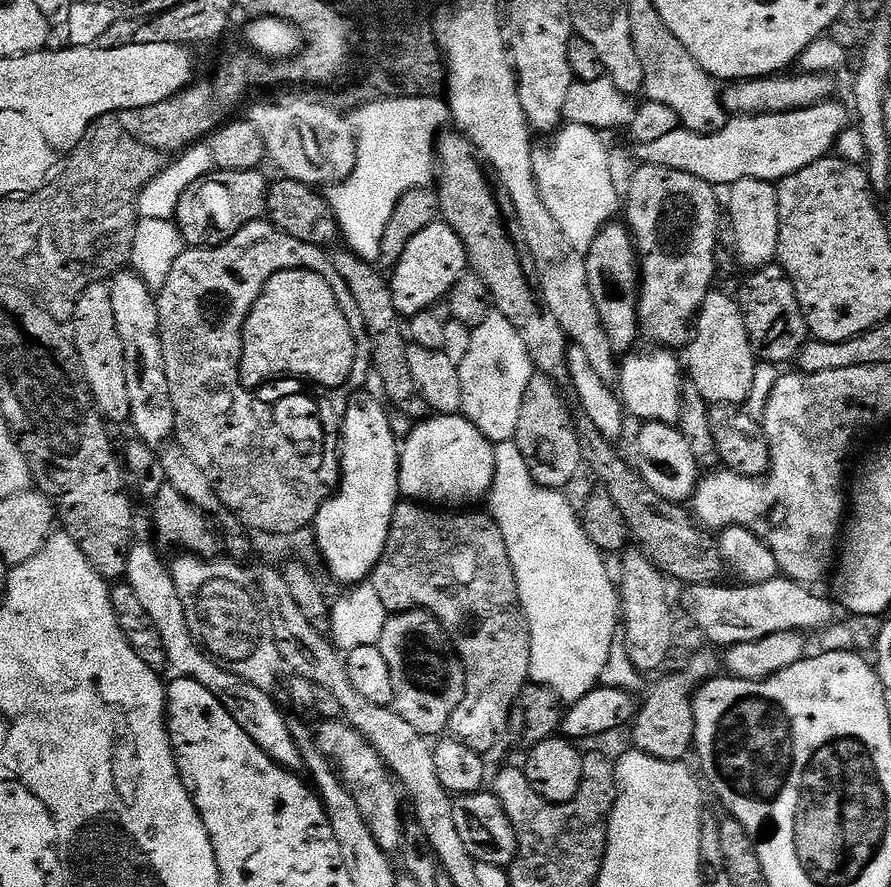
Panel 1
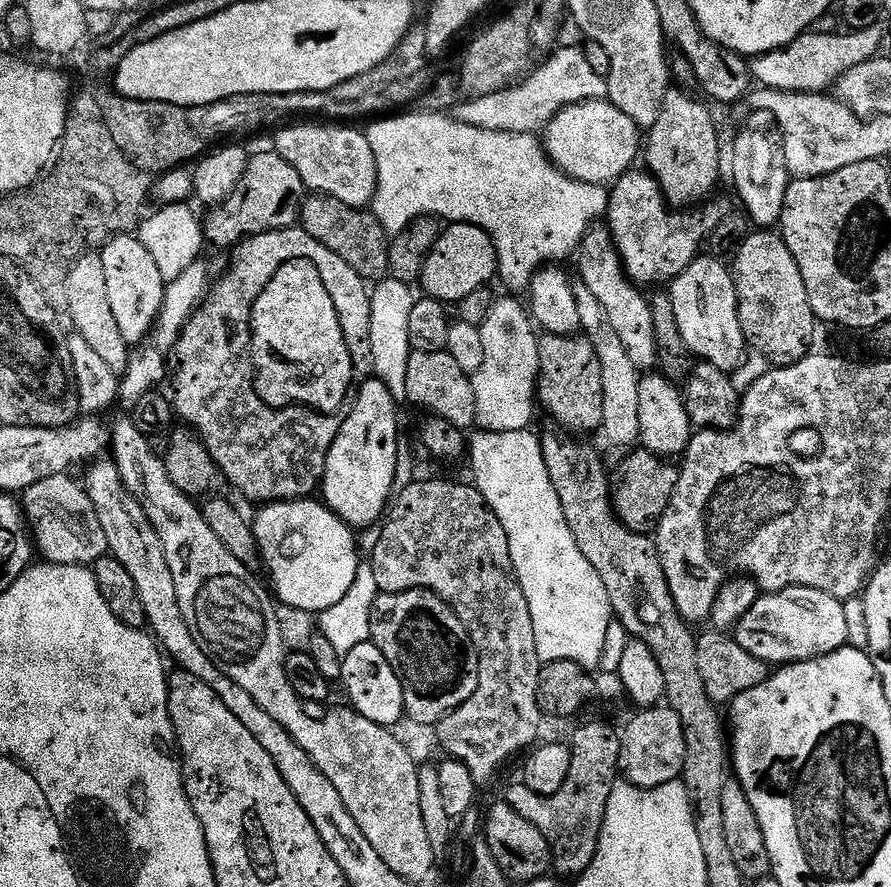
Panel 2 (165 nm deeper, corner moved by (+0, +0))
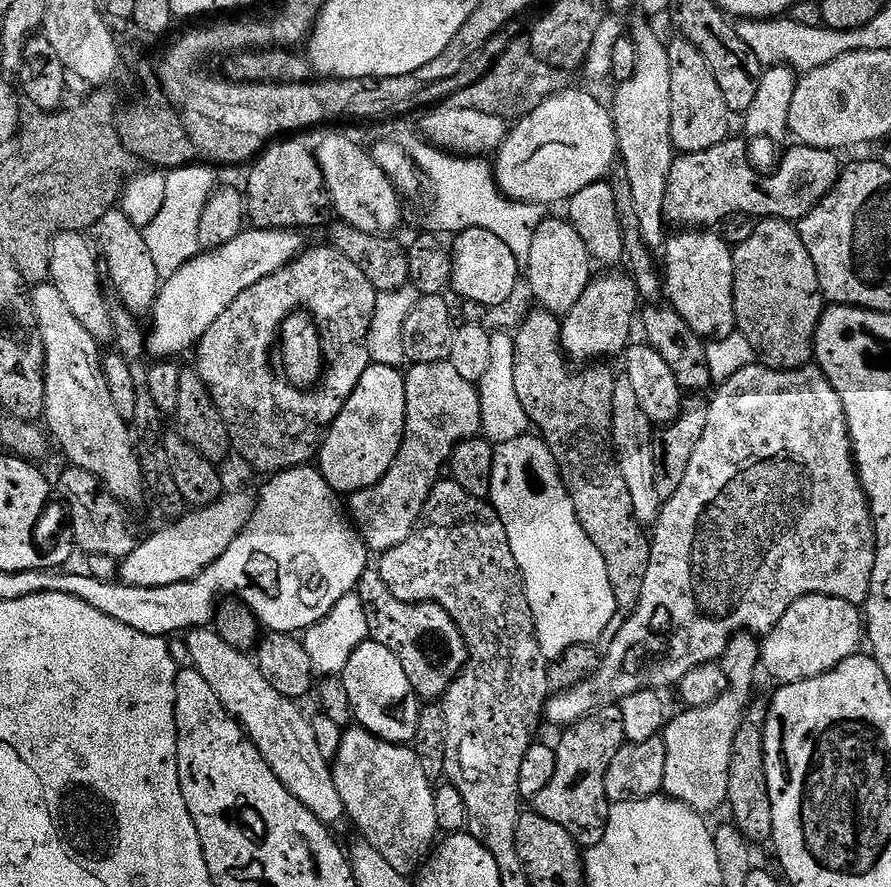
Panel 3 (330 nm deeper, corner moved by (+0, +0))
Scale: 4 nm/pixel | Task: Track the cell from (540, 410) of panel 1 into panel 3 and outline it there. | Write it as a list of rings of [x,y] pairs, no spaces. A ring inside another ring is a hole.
[[[620,270],[605,271],[608,272],[605,276],[600,276],[600,274],[593,275],[592,280],[582,294],[582,298],[578,300],[578,306],[574,306],[574,310],[570,310],[568,315],[563,317],[560,326],[560,342],[565,353],[573,361],[596,362],[601,358],[608,358],[604,356],[623,357],[633,343],[632,324],[634,328],[638,320],[638,307],[636,308],[636,304],[639,305],[641,303],[640,294],[636,289],[633,277],[627,271],[616,271]]]

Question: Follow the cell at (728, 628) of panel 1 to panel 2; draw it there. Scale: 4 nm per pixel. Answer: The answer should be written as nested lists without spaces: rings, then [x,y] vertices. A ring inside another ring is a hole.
[[[787,588],[782,592],[764,594],[754,602],[751,611],[740,619],[734,629],[734,638],[746,650],[750,650],[754,658],[769,666],[787,666],[801,664],[804,660],[817,660],[819,656],[836,652],[849,643],[848,612],[844,608],[847,608],[845,601],[813,588]]]

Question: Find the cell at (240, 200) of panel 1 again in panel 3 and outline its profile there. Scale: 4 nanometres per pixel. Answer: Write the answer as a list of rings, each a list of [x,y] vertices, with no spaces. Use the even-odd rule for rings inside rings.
[[[284,138],[269,144],[247,169],[249,172],[248,188],[246,187],[246,216],[255,227],[305,230],[304,228],[318,227],[323,222],[324,215],[329,215],[328,187],[322,178],[322,170],[316,161],[315,151],[311,147],[307,148],[300,140],[303,139]]]

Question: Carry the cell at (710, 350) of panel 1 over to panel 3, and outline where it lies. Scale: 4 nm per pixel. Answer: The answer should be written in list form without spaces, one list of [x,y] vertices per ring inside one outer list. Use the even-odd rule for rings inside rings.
[[[680,230],[680,231],[677,231],[677,233],[678,233],[677,236],[669,235],[667,237],[666,243],[662,249],[663,255],[664,254],[668,255],[668,257],[666,257],[664,260],[664,264],[663,264],[663,260],[662,260],[663,291],[666,293],[667,303],[673,308],[674,311],[676,311],[677,314],[679,314],[679,316],[682,319],[684,319],[685,322],[688,323],[688,325],[690,326],[690,330],[694,330],[697,334],[699,334],[702,337],[705,337],[705,338],[723,338],[726,336],[733,335],[733,333],[735,333],[737,331],[737,328],[738,328],[738,325],[736,322],[736,310],[734,308],[734,258],[732,257],[732,254],[734,251],[733,245],[726,243],[724,238],[723,238],[723,235],[721,235],[721,233],[719,231],[716,231],[716,230]]]

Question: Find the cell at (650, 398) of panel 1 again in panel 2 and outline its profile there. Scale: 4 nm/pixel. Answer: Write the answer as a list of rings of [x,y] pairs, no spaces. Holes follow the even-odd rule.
[[[594,226],[589,229],[578,249],[579,256],[579,281],[584,288],[590,290],[590,294],[594,294],[594,298],[598,298],[598,302],[602,302],[602,310],[606,310],[610,326],[614,326],[614,334],[622,338],[622,346],[626,346],[626,354],[630,354],[630,362],[634,362],[634,366],[641,370],[655,369],[660,363],[660,350],[655,340],[654,318],[649,297],[644,297],[640,293],[643,291],[632,283],[607,227]]]

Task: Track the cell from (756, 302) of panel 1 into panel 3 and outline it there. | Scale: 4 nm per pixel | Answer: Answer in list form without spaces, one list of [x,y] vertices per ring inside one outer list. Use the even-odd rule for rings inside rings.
[[[761,219],[749,240],[735,245],[732,257],[736,322],[739,331],[752,343],[757,357],[773,370],[811,365],[816,350],[816,331],[825,314],[826,301],[820,291],[818,270],[814,270],[814,258],[810,258],[810,250],[806,250],[806,242],[802,242],[799,227],[787,220]]]

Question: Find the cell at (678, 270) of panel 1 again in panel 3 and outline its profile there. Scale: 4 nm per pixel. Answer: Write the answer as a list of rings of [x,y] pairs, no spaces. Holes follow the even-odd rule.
[[[676,34],[673,37],[673,40],[667,41],[670,58],[672,147],[680,154],[710,150],[710,146],[718,146],[730,136],[730,113],[726,106],[726,98],[722,98],[722,90],[718,90],[718,82],[714,79],[714,70],[710,70],[710,62],[702,58],[702,52],[683,36]]]

